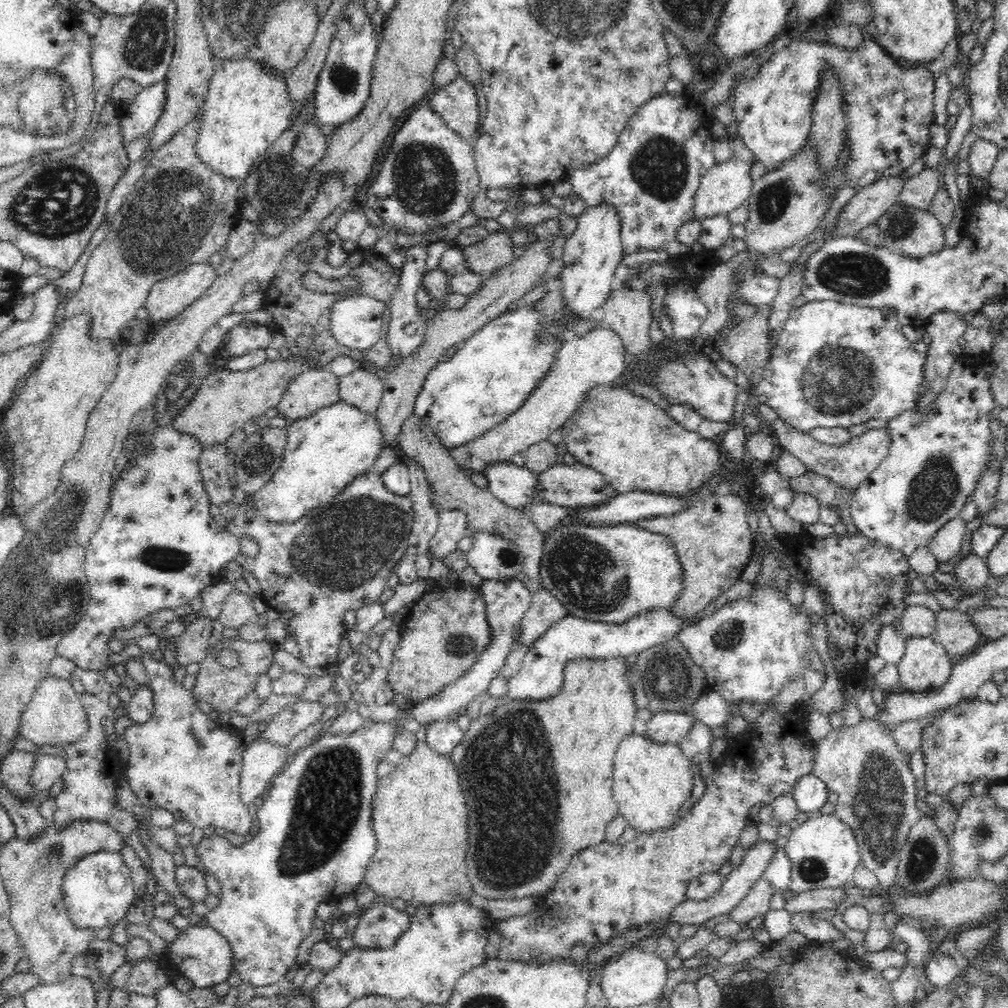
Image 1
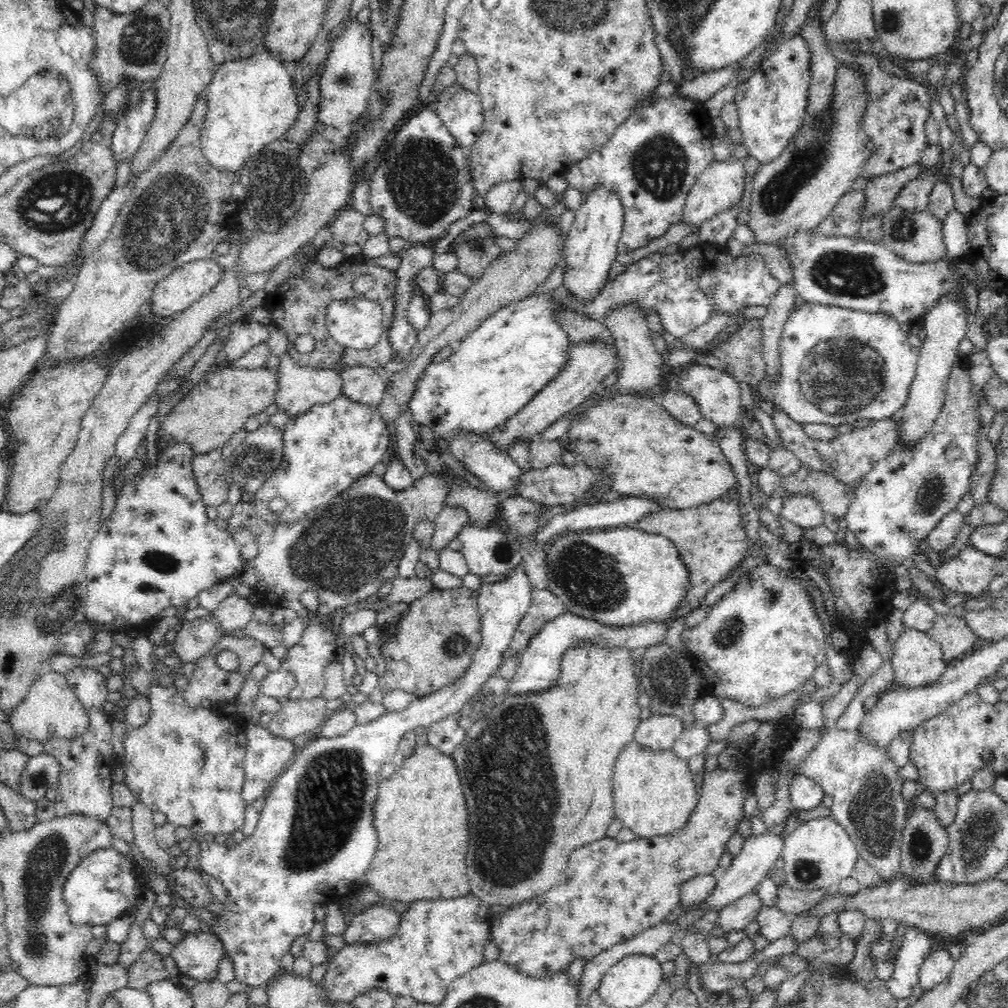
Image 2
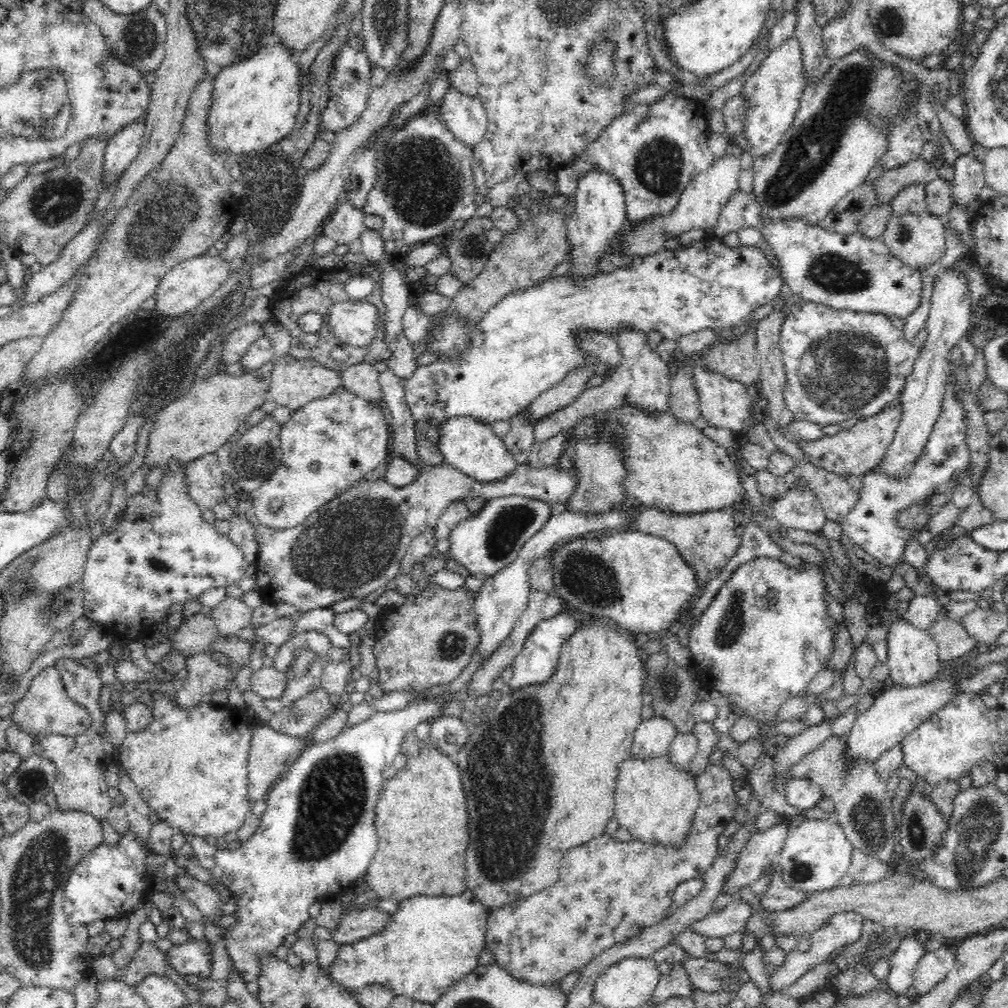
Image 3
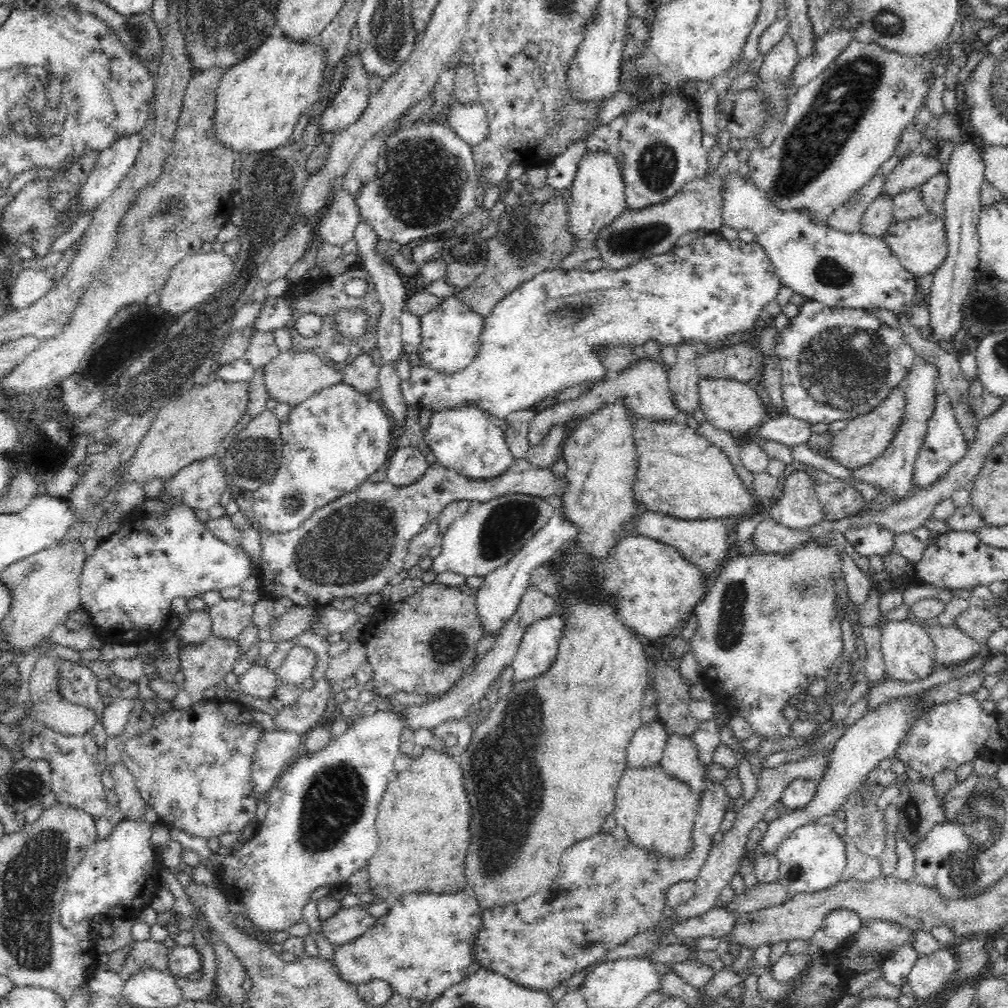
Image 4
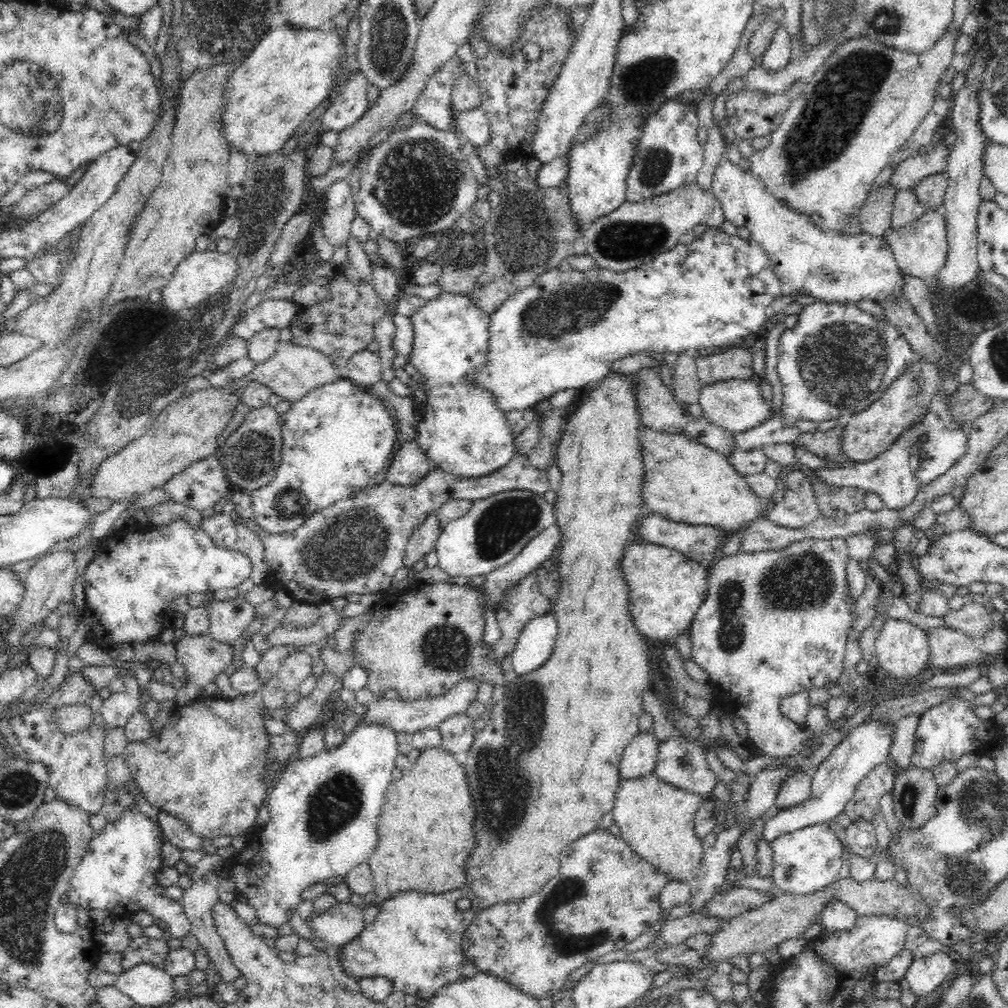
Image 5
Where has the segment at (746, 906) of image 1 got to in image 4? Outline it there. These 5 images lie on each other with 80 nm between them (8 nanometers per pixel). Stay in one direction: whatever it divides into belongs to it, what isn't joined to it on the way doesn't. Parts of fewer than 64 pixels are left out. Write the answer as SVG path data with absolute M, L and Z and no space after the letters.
M715 907L700 916L696 915L672 924L672 935L680 941L700 940L706 937L720 940L724 935L734 932L736 919L744 914L744 912L728 912L723 907Z

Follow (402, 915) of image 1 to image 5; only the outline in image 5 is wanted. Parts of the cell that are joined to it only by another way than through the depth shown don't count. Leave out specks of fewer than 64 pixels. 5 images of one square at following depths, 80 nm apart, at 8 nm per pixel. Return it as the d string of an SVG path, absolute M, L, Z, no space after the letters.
M350 901L337 902L320 913L314 910L305 924L312 928L318 939L336 948L342 948L357 938L367 925L364 909Z

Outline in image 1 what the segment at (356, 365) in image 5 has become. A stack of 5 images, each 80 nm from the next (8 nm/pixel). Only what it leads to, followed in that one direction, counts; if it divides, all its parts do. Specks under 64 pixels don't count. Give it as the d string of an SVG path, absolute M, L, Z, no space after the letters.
M355 368L355 370L339 379L339 395L342 400L362 409L366 413L375 413L383 396L383 378L376 372Z

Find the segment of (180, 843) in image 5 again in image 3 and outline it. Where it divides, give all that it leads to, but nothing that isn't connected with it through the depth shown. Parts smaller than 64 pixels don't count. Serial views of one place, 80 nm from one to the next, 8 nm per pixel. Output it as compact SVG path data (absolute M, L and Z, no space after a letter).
M422 700L407 708L394 712L376 712L368 720L360 722L338 734L332 740L321 744L305 745L277 778L273 788L264 799L267 810L255 833L246 841L238 842L232 848L220 850L210 845L205 837L186 835L186 842L195 852L201 866L211 872L233 895L238 916L237 923L224 930L226 949L233 960L233 966L244 981L255 981L261 973L259 960L264 955L275 955L276 949L284 945L288 935L297 930L310 917L308 908L314 902L326 902L343 891L351 890L359 876L365 876L372 856L378 848L378 834L374 828L376 804L383 788L384 770L392 766L394 758L401 752L401 744L418 724L430 724L442 718L444 708L450 701Z

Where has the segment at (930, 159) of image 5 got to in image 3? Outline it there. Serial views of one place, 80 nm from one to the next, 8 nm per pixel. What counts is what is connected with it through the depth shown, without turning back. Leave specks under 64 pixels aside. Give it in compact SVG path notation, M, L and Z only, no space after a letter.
M923 157L910 160L900 168L887 170L874 181L877 191L877 205L891 204L900 191L908 186L931 182L939 178L935 162L927 162Z

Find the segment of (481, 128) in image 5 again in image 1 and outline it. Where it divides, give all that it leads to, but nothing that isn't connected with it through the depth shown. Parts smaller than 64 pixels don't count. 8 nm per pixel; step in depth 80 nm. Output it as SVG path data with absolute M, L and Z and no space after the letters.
M458 76L446 86L434 87L428 102L448 128L471 144L474 142L480 124L480 110L478 96L471 82L464 76Z

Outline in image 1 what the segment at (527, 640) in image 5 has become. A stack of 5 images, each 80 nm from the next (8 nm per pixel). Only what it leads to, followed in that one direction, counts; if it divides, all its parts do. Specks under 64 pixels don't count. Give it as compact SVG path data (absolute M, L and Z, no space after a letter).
M670 608L640 612L638 616L622 623L605 623L581 619L570 614L553 622L546 632L529 645L520 671L508 679L510 700L542 702L558 696L564 686L564 670L568 662L574 660L604 660L604 658L625 658L640 654L657 644L676 638L684 628L681 620L674 616Z

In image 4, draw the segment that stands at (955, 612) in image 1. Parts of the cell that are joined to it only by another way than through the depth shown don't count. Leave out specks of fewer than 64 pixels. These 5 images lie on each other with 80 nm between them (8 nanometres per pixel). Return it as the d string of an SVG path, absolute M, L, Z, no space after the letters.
M936 624L930 626L927 631L936 648L937 667L956 667L979 657L980 643L962 632L955 624Z

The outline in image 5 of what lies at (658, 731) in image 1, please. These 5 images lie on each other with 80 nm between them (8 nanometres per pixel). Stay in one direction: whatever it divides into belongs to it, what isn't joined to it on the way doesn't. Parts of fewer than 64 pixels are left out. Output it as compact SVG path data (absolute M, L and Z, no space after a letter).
M640 732L624 750L620 764L621 780L650 775L656 766L660 741L653 732Z

